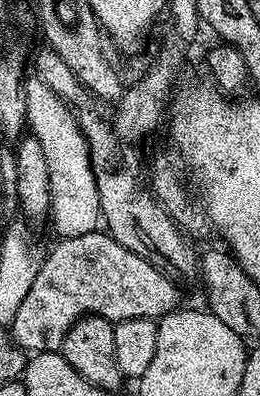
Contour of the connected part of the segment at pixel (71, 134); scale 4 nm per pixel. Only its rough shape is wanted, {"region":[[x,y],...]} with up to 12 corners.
{"region":[[26,81],[27,123],[49,165],[59,238],[101,224],[91,151],[76,113]]}

